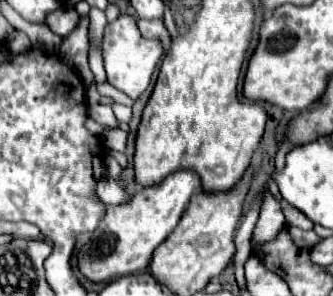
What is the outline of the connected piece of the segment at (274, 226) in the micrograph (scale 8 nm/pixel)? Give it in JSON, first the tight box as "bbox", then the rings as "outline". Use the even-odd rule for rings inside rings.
{"bbox":[252,193,284,245],"outline":[[[270,193],[264,195],[262,201],[262,209],[260,209],[260,217],[256,221],[256,227],[252,231],[252,241],[262,245],[268,241],[274,241],[274,237],[278,237],[280,229],[284,229],[284,215],[280,209],[280,203],[272,199]]]}

